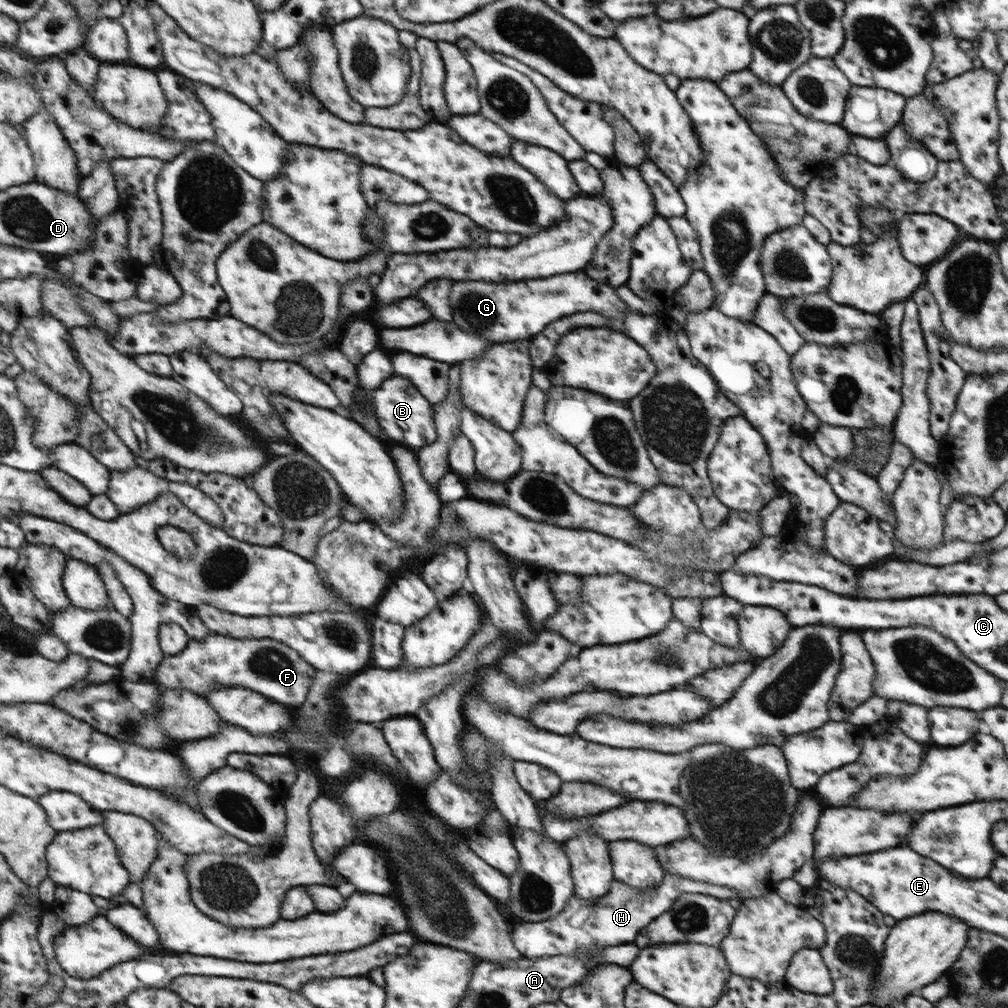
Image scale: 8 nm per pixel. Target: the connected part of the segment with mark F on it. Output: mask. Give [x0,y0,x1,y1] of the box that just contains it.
[159,633,319,704]

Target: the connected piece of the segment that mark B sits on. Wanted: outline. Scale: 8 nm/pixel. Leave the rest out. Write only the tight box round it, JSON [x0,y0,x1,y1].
[372,374,438,451]

